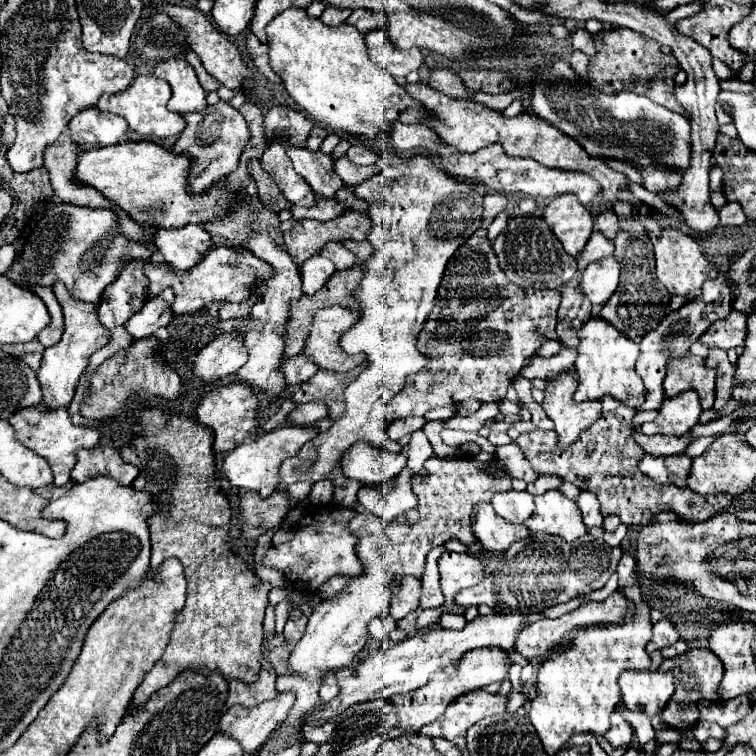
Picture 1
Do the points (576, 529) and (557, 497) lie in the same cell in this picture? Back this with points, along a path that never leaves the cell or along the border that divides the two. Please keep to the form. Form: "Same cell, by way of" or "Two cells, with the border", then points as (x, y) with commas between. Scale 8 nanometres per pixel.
Same cell, by way of (561, 515)

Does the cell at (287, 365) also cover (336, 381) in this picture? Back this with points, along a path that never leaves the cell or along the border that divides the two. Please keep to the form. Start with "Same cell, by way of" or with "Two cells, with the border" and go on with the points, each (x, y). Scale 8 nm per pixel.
Two cells, with the border (294, 389), (297, 385), (308, 382), (319, 369)

